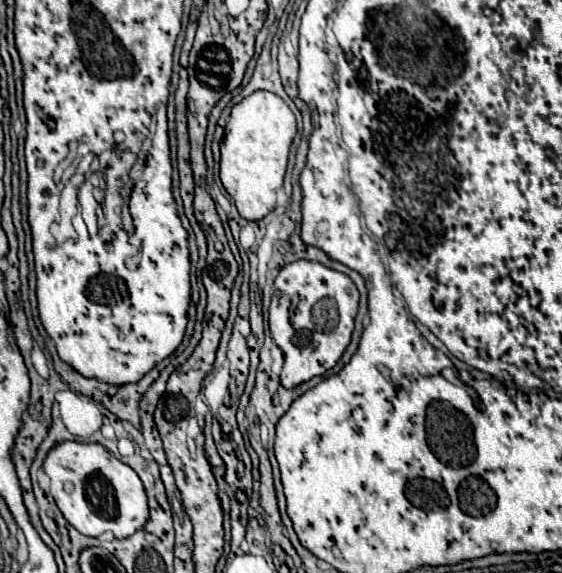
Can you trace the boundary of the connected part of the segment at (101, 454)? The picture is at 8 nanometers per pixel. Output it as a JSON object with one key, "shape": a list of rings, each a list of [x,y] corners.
{"shape":[[[75,440],[57,442],[43,460],[43,472],[51,480],[51,496],[55,498],[55,504],[59,506],[61,514],[71,526],[75,526],[85,536],[99,536],[101,532],[111,530],[115,538],[127,538],[133,532],[141,530],[149,518],[147,496],[145,496],[145,488],[139,476],[135,474],[133,468],[129,468],[127,464],[111,456],[101,444],[89,444],[89,442],[83,444]]]}

